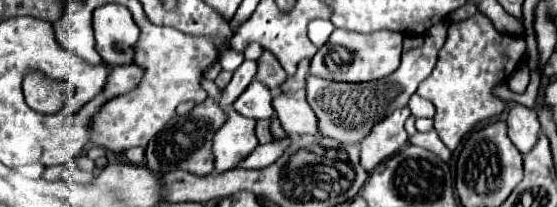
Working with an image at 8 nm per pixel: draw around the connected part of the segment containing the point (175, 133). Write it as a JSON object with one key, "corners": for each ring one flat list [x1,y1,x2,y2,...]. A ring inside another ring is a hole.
{"corners":[[206,99,196,105,184,117,172,117,164,129,152,137,146,147,146,167,156,175,164,175,176,169,186,169,194,175,208,175,214,171,214,153,212,153,212,137,226,123,226,111,214,99]]}

